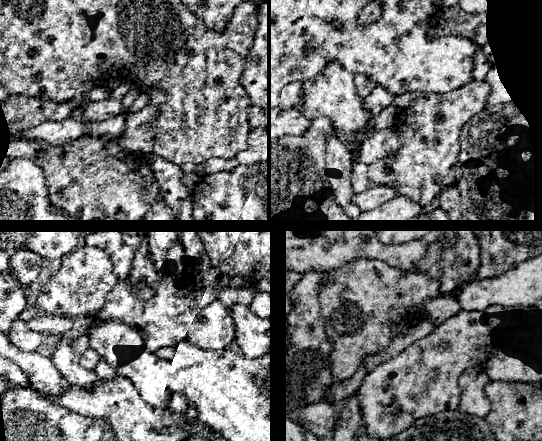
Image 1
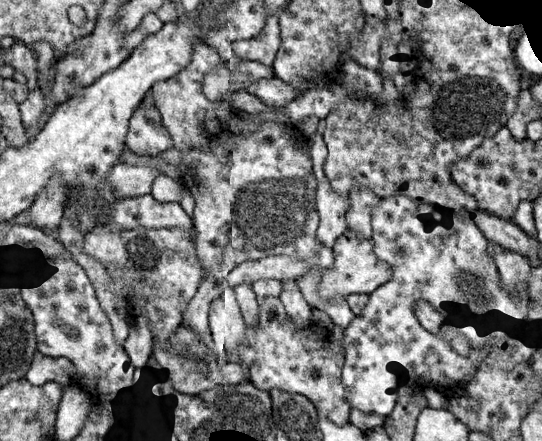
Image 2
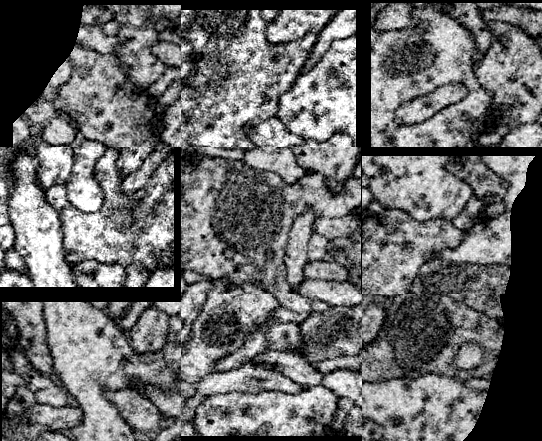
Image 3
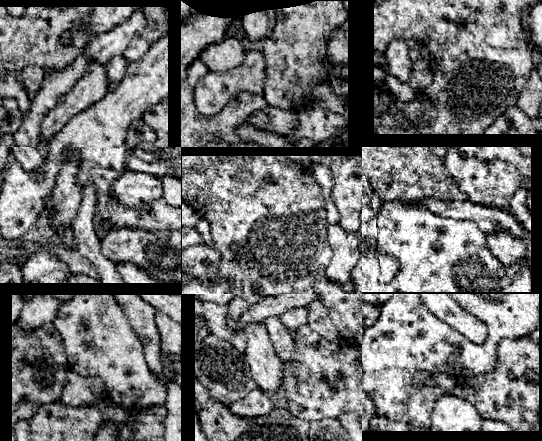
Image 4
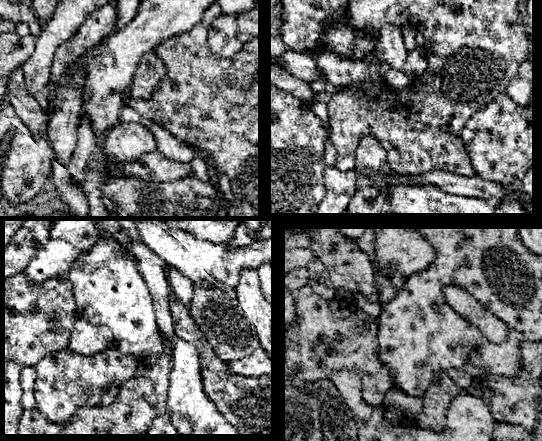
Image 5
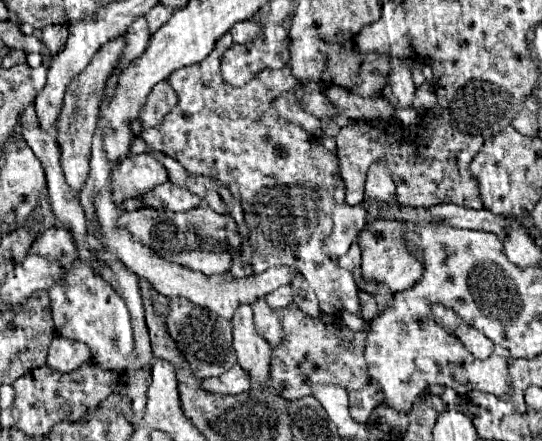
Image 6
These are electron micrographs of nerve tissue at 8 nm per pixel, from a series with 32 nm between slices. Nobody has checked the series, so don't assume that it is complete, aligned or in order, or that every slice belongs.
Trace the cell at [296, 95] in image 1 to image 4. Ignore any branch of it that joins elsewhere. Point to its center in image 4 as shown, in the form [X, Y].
[362, 221]

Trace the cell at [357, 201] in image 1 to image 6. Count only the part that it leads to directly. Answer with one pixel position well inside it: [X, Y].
[268, 324]

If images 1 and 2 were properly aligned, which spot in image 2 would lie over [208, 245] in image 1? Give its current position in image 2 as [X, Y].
[253, 136]

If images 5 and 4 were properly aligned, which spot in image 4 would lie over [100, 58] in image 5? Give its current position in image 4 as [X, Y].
[89, 127]

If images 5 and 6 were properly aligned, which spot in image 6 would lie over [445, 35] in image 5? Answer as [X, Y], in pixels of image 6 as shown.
[453, 68]

